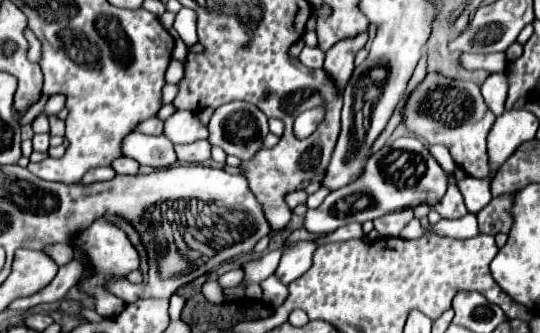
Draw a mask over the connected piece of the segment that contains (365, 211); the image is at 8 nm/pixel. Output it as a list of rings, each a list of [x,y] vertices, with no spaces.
[[[406,136],[372,154],[366,162],[364,174],[352,182],[352,186],[330,192],[316,210],[308,210],[304,216],[304,228],[312,234],[330,234],[350,222],[362,224],[408,206],[414,208],[422,202],[434,206],[440,196],[444,196],[448,184],[446,178],[448,174],[440,170],[440,164],[432,158],[424,142],[416,136]]]

